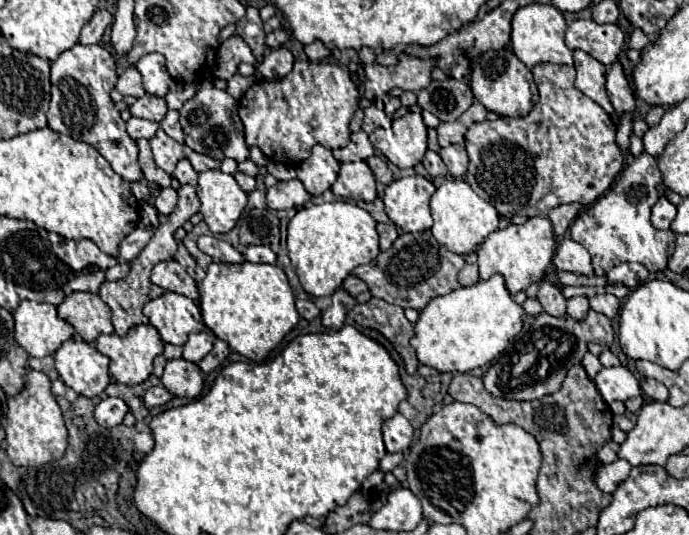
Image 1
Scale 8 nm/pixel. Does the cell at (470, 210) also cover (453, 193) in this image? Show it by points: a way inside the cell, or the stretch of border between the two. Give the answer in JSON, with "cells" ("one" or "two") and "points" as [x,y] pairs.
{"cells":"one","points":[[461,203]]}

